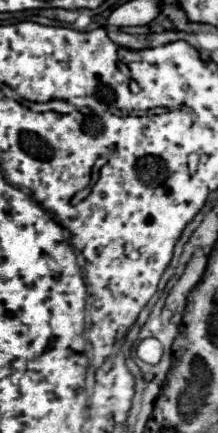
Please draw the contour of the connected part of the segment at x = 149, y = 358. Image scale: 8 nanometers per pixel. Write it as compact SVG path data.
M144 339L138 349L136 349L136 355L146 361L146 363L158 363L162 359L162 343L158 339Z

